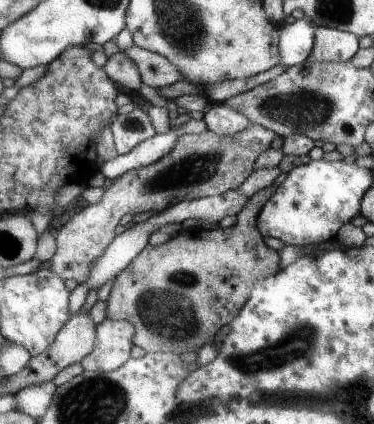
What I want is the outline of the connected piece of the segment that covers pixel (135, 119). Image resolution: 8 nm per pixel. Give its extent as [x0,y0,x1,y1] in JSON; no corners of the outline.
[109,107,156,155]

